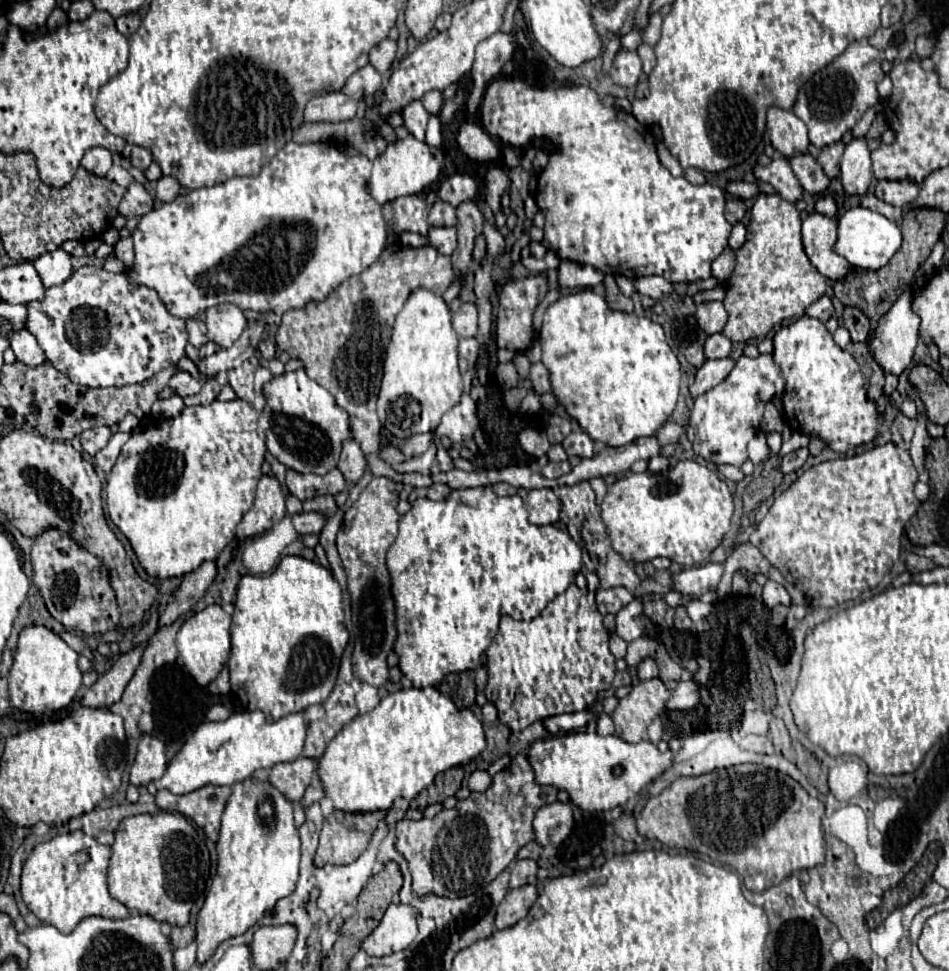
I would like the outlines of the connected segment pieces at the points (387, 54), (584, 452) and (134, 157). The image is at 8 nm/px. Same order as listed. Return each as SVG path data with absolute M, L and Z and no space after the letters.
M385 39L381 41L379 45L375 45L369 53L369 59L371 59L371 65L379 71L379 73L387 73L393 59L395 59L395 53L397 53L397 43L393 39Z
M583 431L567 435L561 445L567 455L577 455L577 457L591 457L593 455L593 441Z
M133 145L133 151L131 151L131 165L145 171L149 165L151 165L151 151L147 151L145 147L137 147Z

